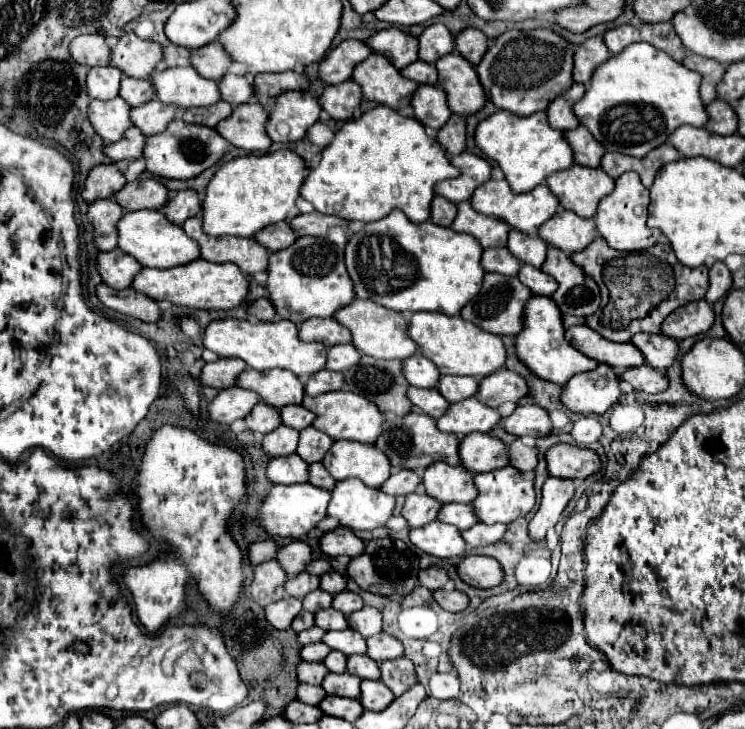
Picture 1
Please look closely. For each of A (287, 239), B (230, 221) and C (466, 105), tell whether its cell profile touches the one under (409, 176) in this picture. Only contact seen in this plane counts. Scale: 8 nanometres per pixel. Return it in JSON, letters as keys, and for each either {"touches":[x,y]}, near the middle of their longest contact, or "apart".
{"A":"apart","B":{"touches":[302,182]},"C":"apart"}

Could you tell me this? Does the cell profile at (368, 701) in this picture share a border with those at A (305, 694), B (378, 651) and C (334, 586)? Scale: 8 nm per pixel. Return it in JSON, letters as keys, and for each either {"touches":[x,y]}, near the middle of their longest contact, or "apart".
{"A":"apart","B":"apart","C":"apart"}

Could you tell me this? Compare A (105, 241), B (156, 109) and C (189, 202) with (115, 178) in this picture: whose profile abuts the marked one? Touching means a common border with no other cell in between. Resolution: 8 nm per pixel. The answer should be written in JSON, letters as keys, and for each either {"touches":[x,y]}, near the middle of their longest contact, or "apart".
{"A":{"touches":[102,198]},"B":"apart","C":"apart"}

